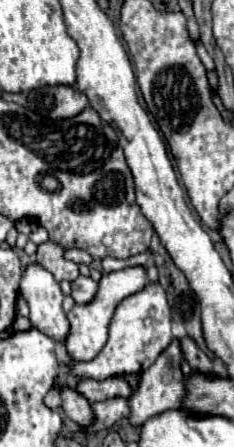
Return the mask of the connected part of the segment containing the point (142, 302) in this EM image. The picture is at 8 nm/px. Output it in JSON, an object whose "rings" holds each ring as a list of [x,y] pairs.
{"rings":[[[148,284],[142,292],[136,292],[122,300],[112,316],[110,322],[110,336],[102,352],[88,362],[74,360],[62,342],[56,342],[56,356],[58,362],[64,364],[70,374],[78,376],[80,380],[106,380],[116,374],[138,374],[150,368],[162,350],[168,348],[172,342],[172,318],[170,306],[166,302],[166,294],[160,284]]]}

